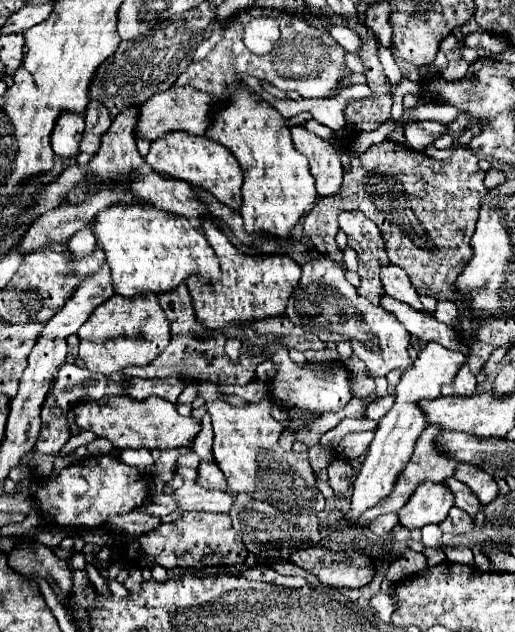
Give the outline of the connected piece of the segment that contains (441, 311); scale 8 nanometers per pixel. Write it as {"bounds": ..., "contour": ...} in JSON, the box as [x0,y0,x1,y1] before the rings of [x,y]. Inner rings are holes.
{"bounds":[435,300,457,324],"contour":[[[439,300],[439,306],[435,310],[435,318],[443,324],[453,324],[457,320],[457,306],[451,304],[451,302],[445,302],[445,300],[441,302]]]}

